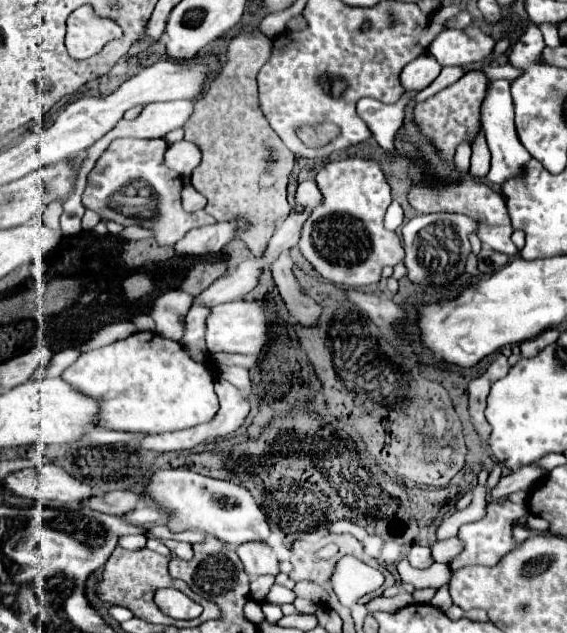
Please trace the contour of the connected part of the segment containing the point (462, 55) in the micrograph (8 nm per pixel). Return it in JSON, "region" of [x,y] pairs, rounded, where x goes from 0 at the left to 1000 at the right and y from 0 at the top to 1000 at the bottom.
{"region":[[[824,43],[817,49],[788,46],[778,49],[771,62],[757,71],[757,84],[771,93],[778,106],[824,106],[831,100],[852,96],[866,84],[869,71],[873,65],[841,43]]]}

